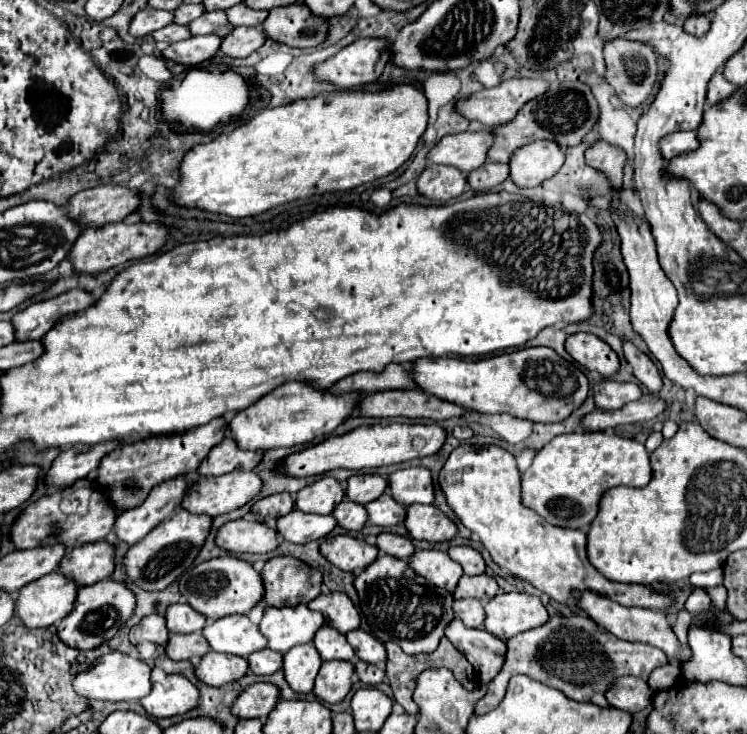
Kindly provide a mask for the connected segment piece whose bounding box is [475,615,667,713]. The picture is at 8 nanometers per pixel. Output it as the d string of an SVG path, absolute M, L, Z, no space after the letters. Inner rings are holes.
M555 615L545 625L529 629L527 633L521 633L507 643L509 651L505 655L505 663L495 679L487 685L487 693L477 703L475 713L487 713L495 709L503 701L507 683L513 675L527 675L543 685L559 689L569 699L591 703L591 697L595 693L605 695L617 677L633 675L647 681L655 667L667 665L667 655L661 649L647 643L617 639L587 615Z

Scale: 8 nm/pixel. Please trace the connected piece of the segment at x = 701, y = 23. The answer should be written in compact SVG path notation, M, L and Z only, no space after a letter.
M689 17L689 21L683 23L683 29L693 37L703 37L709 31L709 19L707 17Z

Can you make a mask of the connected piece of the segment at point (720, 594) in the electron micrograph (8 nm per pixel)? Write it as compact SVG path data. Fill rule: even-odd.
M715 587L715 589L707 589L709 591L709 597L711 597L711 603L713 603L713 609L719 609L719 611L725 611L725 601L727 601L727 591L725 587Z

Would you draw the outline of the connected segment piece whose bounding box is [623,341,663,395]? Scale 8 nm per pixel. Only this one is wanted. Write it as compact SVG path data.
M625 341L623 345L623 351L625 351L625 359L627 363L633 367L633 375L649 389L649 393L657 395L663 387L663 381L661 381L661 375L659 375L659 369L655 367L655 363L651 361L651 357L647 357L643 351L639 351L633 343Z

